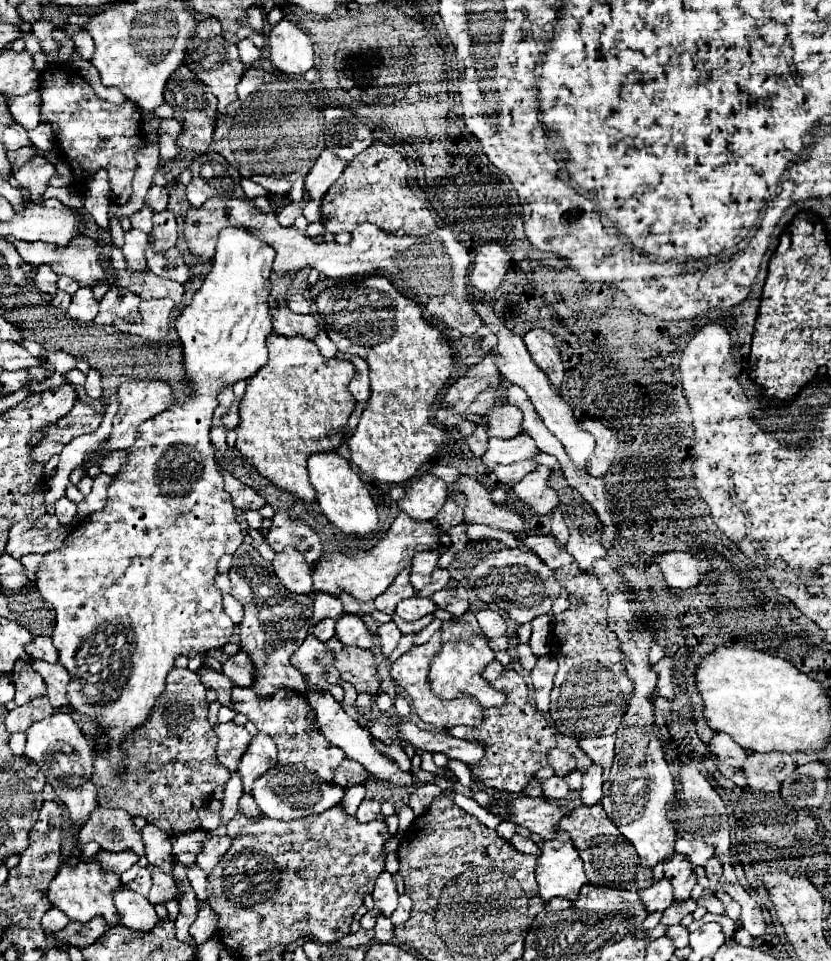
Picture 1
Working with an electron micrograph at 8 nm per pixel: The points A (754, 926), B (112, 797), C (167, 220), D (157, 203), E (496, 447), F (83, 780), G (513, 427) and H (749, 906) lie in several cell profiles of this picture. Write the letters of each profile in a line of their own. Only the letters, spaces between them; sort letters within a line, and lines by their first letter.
A H
B
C
D
E
F
G

